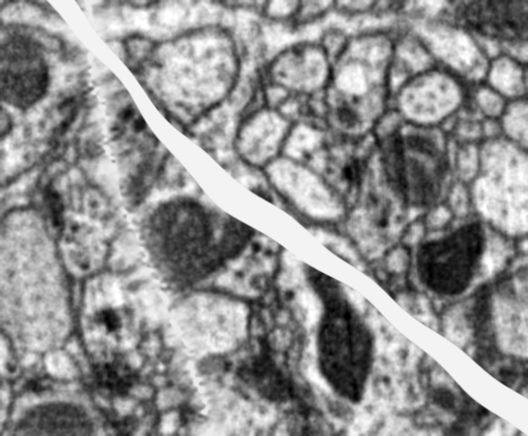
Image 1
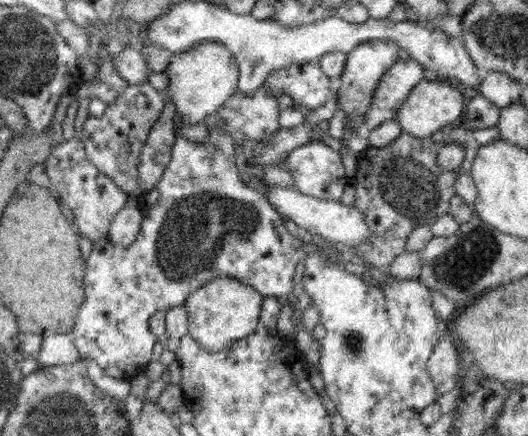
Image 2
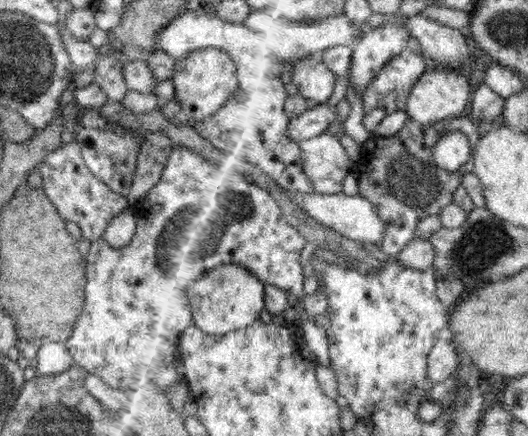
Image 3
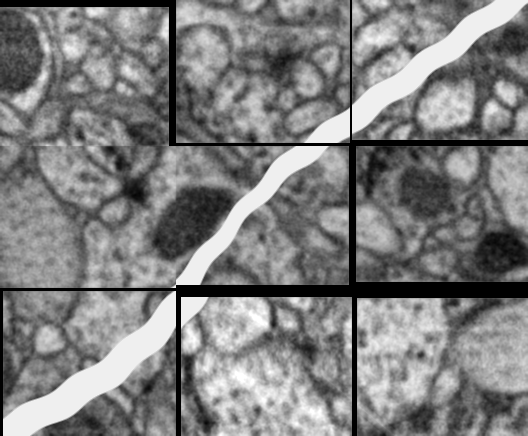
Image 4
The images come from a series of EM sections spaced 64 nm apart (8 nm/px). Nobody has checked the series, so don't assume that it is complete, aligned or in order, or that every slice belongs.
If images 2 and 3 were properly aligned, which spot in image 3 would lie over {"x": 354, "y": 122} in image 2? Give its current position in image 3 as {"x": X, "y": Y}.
{"x": 357, "y": 115}

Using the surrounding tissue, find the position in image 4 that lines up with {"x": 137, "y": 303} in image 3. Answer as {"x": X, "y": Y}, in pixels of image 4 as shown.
{"x": 130, "y": 283}

